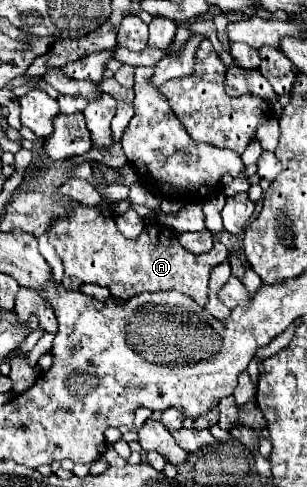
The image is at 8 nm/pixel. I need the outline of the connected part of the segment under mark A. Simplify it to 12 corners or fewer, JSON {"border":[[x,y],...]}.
{"border":[[76,202],[46,230],[66,276],[118,302],[172,288],[202,308],[218,238],[194,254],[158,222],[136,240]]}

